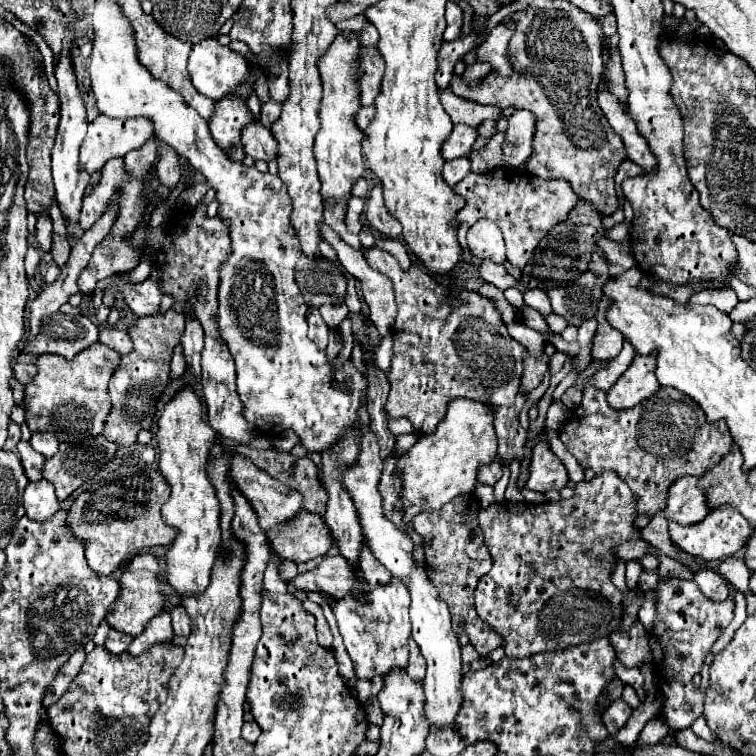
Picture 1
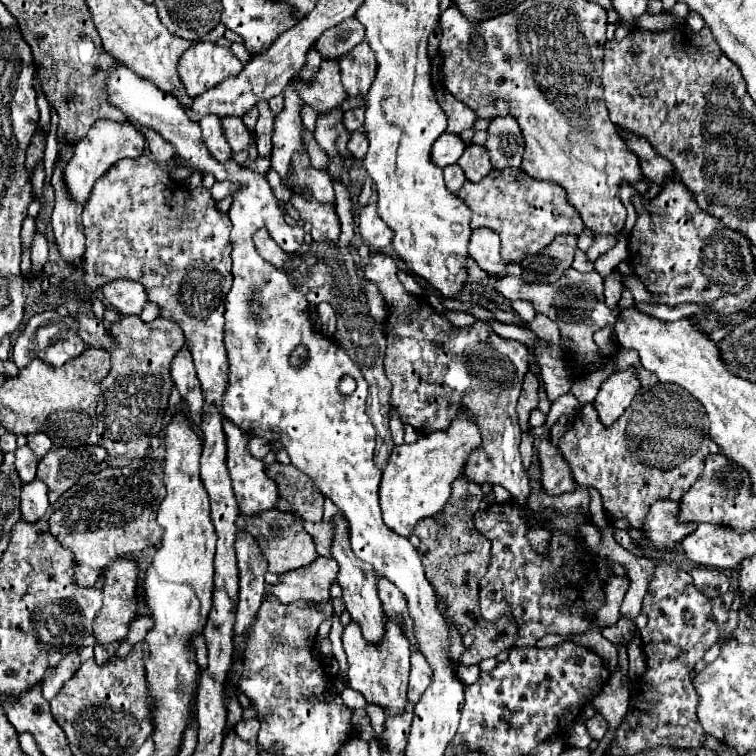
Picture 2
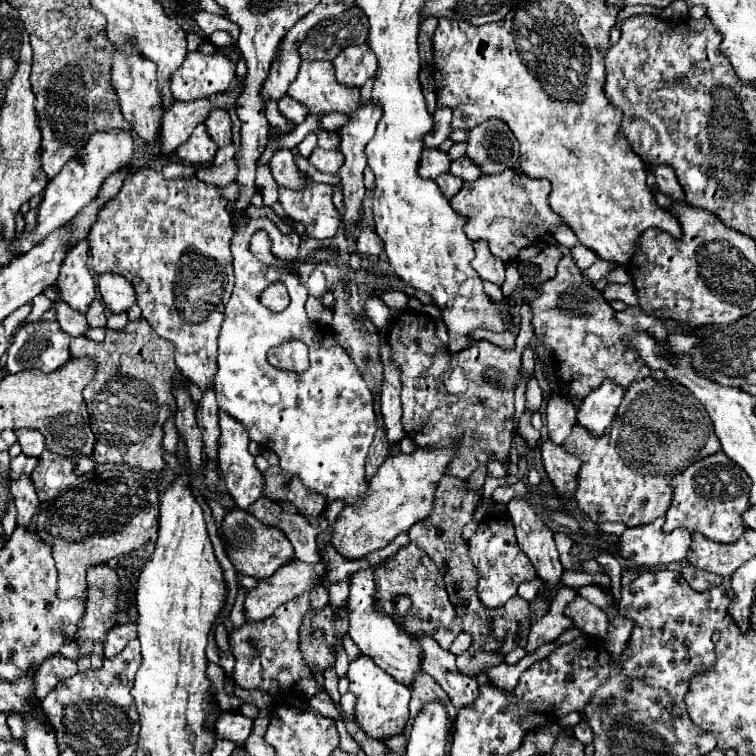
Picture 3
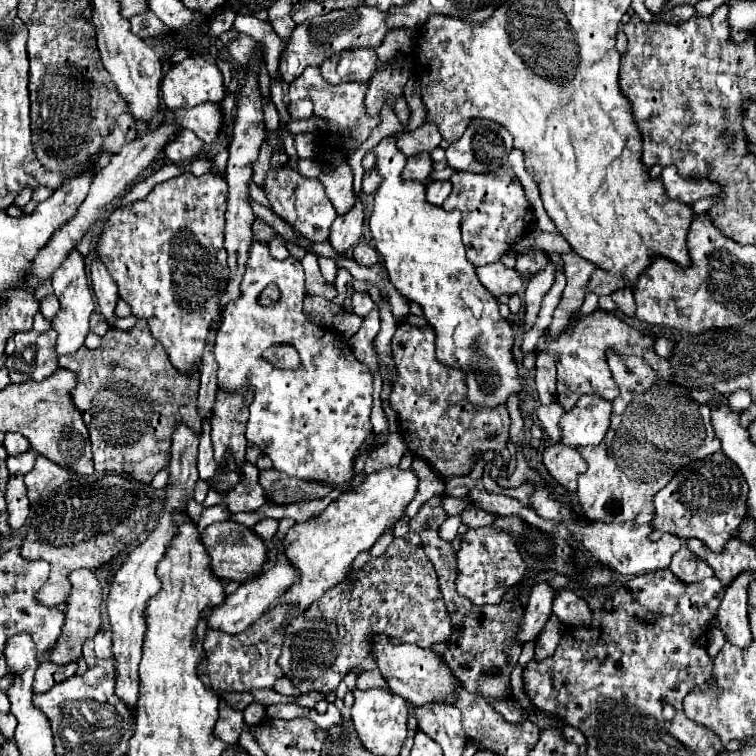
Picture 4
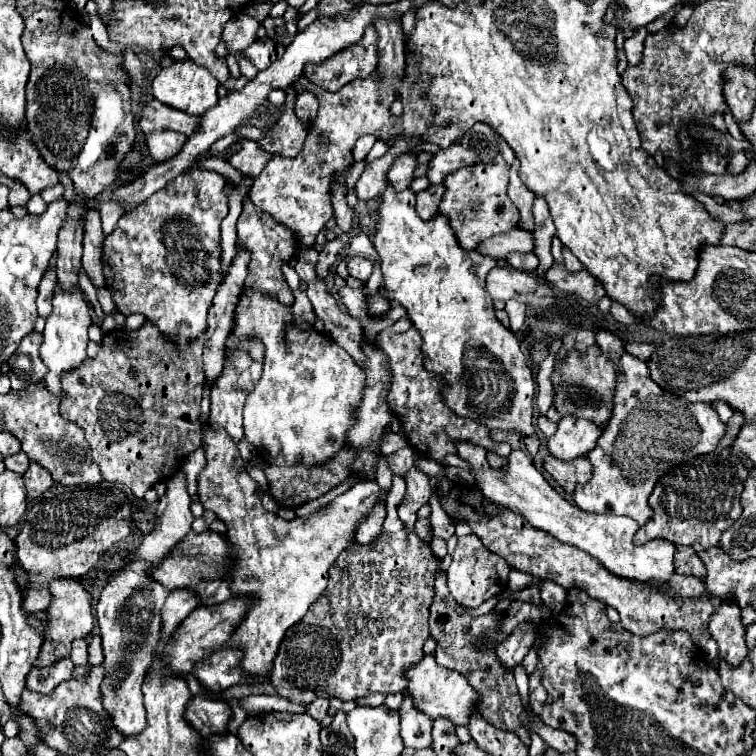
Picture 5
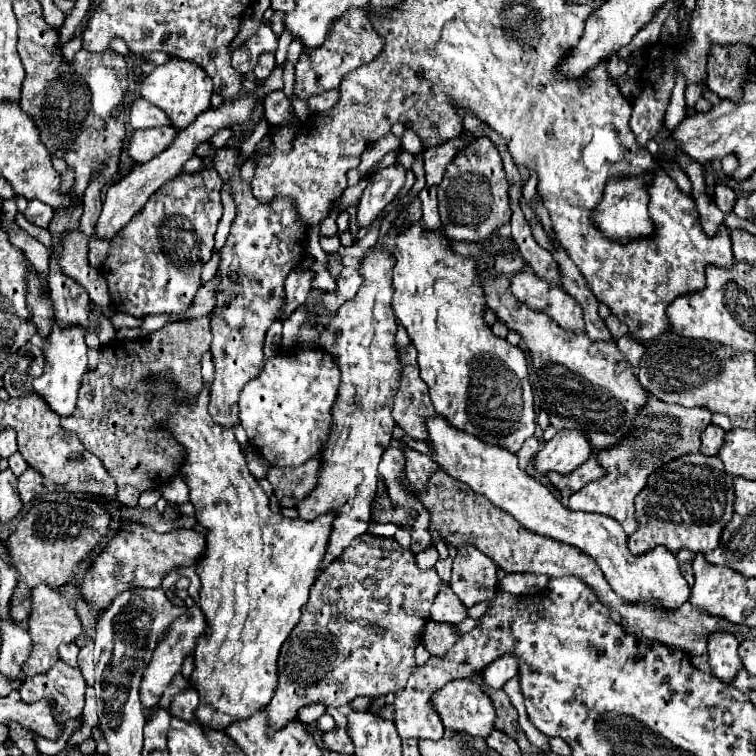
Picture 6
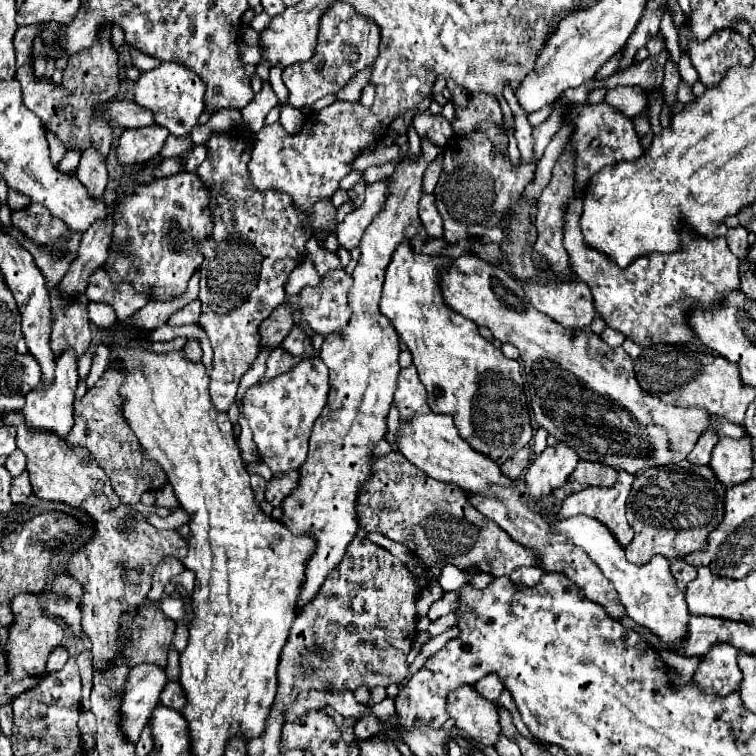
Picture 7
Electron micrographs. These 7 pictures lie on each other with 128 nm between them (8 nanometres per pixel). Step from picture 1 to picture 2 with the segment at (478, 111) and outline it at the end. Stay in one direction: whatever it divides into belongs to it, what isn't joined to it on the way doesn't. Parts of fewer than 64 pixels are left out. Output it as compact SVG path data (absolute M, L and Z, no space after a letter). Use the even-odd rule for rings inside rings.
M438 90L436 98L442 106L442 110L448 116L448 132L460 134L462 130L468 130L474 126L476 122L476 112L472 112L472 108L468 108L466 104L462 104L460 100L456 100L452 94L448 94L446 90Z

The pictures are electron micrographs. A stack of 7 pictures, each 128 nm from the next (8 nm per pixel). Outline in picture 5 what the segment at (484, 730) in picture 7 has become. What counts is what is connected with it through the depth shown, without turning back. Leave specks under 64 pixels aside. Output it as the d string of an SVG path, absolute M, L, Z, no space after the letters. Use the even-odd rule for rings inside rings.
M426 654L420 662L416 662L414 666L410 666L406 672L404 672L404 678L408 682L406 686L406 694L412 698L414 706L428 714L430 718L438 718L438 716L448 716L456 726L466 726L468 724L468 716L472 710L476 710L476 702L478 702L478 696L476 696L476 690L470 688L468 680L458 674L456 670L450 670L450 668L444 668L436 662L436 656L434 654Z

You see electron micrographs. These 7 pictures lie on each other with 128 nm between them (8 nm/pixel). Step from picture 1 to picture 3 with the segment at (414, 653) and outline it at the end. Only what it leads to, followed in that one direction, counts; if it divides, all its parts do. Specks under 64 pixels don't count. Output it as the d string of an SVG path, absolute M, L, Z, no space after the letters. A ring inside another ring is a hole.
M422 670L414 676L414 680L410 684L410 692L412 692L412 698L410 698L410 716L412 718L420 712L420 708L428 700L446 700L446 694L440 688L440 684Z

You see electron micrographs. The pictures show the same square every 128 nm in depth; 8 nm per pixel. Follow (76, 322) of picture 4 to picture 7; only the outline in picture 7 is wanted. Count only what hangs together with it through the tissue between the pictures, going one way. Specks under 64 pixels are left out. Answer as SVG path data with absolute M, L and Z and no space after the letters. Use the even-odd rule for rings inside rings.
M72 348L64 350L56 358L56 378L52 384L38 384L34 390L26 394L26 406L22 408L22 416L26 418L26 424L36 428L36 430L50 430L56 432L58 436L66 438L66 434L72 428L72 404L74 404L74 394L78 388L78 360L76 352Z

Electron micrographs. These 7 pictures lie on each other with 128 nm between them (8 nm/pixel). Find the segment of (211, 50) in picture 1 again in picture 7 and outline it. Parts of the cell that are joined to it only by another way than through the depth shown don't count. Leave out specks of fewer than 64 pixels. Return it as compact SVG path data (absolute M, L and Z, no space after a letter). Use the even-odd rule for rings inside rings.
M162 62L154 70L142 72L140 80L134 88L134 102L152 110L156 116L156 124L170 130L174 136L186 136L198 124L200 114L204 112L204 94L206 84L204 80L190 68L178 62Z

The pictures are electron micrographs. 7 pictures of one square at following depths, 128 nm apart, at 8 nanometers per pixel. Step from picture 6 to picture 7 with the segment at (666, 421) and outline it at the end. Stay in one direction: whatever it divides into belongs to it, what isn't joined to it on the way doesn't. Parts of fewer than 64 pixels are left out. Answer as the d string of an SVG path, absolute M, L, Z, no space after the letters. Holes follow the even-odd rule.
M618 470L618 482L612 488L590 486L582 492L568 496L562 502L558 516L560 518L576 514L592 516L602 524L606 524L616 534L616 540L620 540L620 544L626 546L634 536L634 530L626 522L626 500L630 496L634 480L636 476Z

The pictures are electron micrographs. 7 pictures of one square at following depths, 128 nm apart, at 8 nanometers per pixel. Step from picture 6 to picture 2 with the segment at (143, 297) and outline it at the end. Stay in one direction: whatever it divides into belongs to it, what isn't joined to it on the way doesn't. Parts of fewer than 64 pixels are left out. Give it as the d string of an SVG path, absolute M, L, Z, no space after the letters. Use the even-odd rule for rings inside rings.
M140 156L118 160L100 180L96 180L82 214L86 234L82 278L86 286L90 290L96 290L116 278L138 280L146 288L148 300L160 304L160 316L176 320L180 324L192 350L198 380L202 384L204 412L208 412L210 404L222 412L222 398L230 374L230 364L224 348L224 298L232 286L232 222L214 206L216 200L210 196L210 190L204 190L202 186L198 186L196 190L186 190L184 184L178 184L170 178L168 170L160 168L148 156Z

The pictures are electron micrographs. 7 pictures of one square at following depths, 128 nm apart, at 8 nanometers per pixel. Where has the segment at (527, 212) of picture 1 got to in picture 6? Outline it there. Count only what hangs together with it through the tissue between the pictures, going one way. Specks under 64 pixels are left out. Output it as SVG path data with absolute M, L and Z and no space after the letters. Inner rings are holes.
M478 138L456 156L438 186L438 208L444 234L456 242L480 242L492 236L494 230L510 222L512 210L508 202L508 188L510 184L506 180L498 148L490 138Z

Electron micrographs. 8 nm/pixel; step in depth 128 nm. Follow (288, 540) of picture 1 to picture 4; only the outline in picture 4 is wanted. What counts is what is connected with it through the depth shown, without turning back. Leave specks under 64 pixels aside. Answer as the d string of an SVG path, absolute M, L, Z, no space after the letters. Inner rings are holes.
M232 520L210 524L202 532L202 542L212 558L212 568L218 578L228 578L228 580L238 580L238 582L252 580L262 572L262 568L270 556L270 548L252 528L232 522Z

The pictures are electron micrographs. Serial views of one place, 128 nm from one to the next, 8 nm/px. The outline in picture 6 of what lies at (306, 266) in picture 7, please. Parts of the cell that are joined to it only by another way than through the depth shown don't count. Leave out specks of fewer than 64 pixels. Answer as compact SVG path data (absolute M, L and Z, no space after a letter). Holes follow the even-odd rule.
M314 262L310 268L314 268L314 272L316 272L316 284L314 284L314 288L322 288L326 292L336 292L336 288L338 288L336 280L330 276L330 272L322 264Z

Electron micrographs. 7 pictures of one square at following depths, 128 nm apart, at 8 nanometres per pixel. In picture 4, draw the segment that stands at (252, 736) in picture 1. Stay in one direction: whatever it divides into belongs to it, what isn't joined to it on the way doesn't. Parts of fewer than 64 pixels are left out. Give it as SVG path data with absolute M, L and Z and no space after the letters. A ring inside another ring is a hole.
M220 702L220 718L218 718L216 726L214 726L214 734L216 734L222 742L226 742L226 744L232 746L232 744L238 742L244 726L246 726L246 724L244 724L242 712L240 712L240 710L232 710L232 708L228 708L224 702Z

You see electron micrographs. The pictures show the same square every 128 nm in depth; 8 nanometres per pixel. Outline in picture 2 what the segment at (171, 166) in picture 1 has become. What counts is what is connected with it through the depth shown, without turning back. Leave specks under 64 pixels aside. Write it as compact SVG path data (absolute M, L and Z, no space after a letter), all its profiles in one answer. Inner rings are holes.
M144 130L144 136L146 136L146 142L150 146L150 152L152 152L152 156L154 156L154 160L158 164L168 164L176 156L172 144L168 144L164 138L160 138L152 130Z

